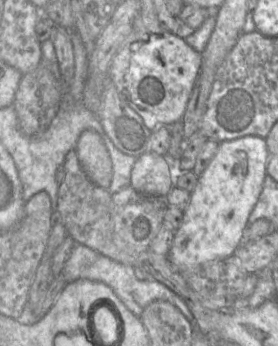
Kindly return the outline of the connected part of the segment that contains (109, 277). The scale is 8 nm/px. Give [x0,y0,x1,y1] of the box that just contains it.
[61,244,195,328]

